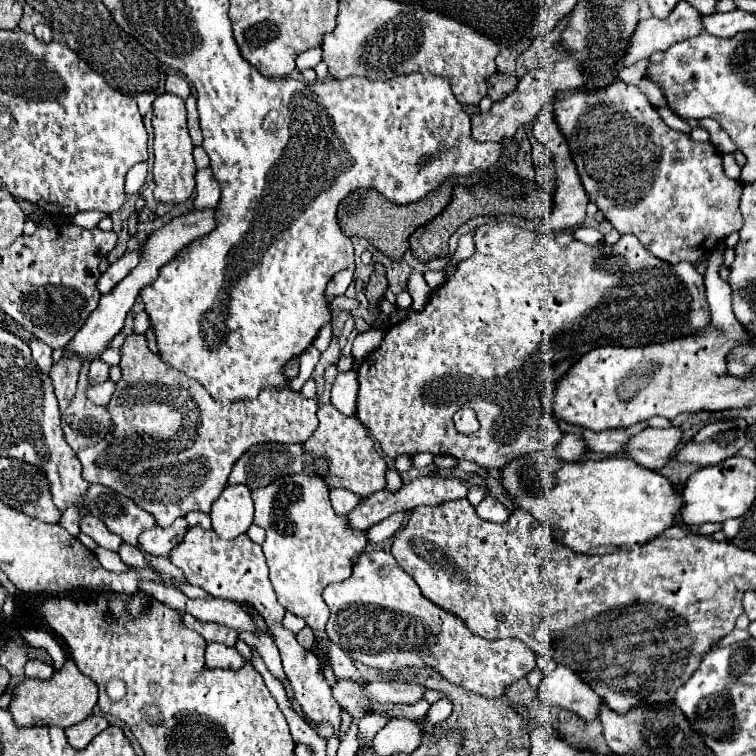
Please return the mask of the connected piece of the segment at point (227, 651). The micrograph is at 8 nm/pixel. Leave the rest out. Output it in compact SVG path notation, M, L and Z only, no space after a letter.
M209 643L205 651L205 663L207 667L217 667L217 669L241 669L247 665L247 659L239 655L235 647L219 645L219 643Z

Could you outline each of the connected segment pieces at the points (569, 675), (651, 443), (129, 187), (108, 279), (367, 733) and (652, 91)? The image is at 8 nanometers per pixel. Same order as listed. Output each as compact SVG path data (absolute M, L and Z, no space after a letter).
M557 665L553 675L541 681L539 699L543 705L569 709L583 719L595 719L601 705L601 697L595 695L593 689L567 665Z
M675 427L669 429L643 429L631 437L623 447L623 457L643 465L645 469L659 471L667 457L675 451L681 441L681 431Z
M137 163L131 171L128 171L125 179L125 192L134 194L140 190L147 177L147 163Z
M143 245L137 247L137 249L125 251L125 255L119 257L119 259L101 275L101 279L99 279L99 283L97 283L97 285L99 285L99 291L101 291L101 293L107 293L107 291L111 291L119 281L123 281L123 279L131 273L131 269L137 267L137 263L139 263L139 259L141 259L141 253L143 253Z
M373 713L367 715L361 723L359 723L359 743L361 745L369 745L369 741L375 737L375 733L379 729L383 729L393 717L387 713Z
M643 77L641 83L639 83L639 89L647 95L647 99L651 101L651 105L655 105L655 107L665 107L663 91L661 91L661 87L659 87L655 81L651 81L649 77Z

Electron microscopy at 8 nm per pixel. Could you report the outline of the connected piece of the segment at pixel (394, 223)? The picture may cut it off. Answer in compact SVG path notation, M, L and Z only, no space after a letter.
M447 181L439 189L435 189L435 193L431 193L431 197L427 197L423 201L409 203L409 205L395 205L395 203L387 201L377 191L357 189L341 201L339 211L337 211L337 219L339 219L339 225L347 237L363 237L373 247L377 247L381 253L385 253L387 257L401 259L407 251L409 235L417 227L435 219L447 207L447 203L451 201L451 191L453 191L453 185L451 185L451 181Z

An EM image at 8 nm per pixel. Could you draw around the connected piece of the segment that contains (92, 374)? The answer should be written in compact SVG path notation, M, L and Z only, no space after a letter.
M95 359L91 361L91 369L89 369L89 385L99 385L107 381L107 373L109 373L109 365L105 365L103 361Z

